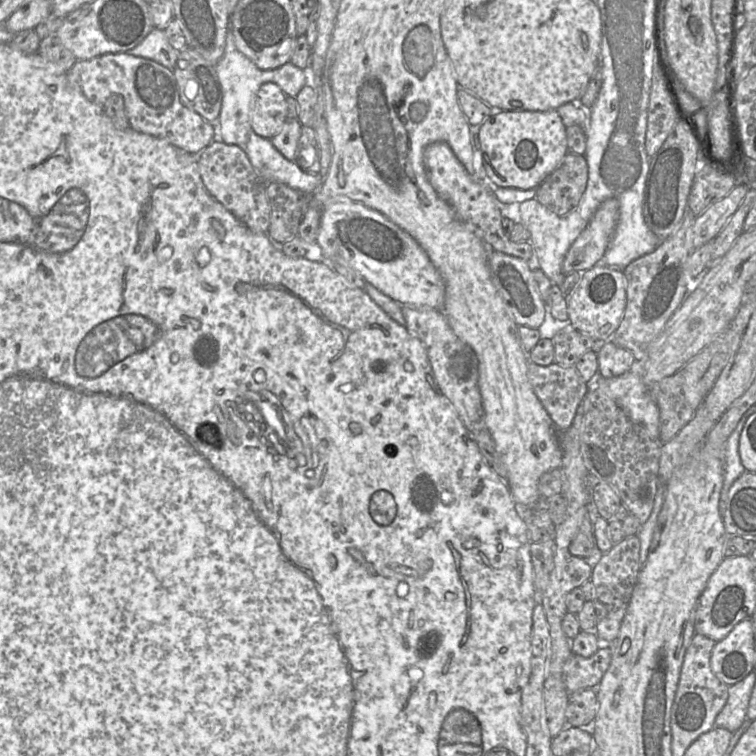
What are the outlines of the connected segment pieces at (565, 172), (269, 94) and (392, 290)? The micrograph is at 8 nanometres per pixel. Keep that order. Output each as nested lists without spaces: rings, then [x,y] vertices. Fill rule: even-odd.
[[[567,153],[556,169],[535,188],[535,199],[557,215],[566,215],[578,206],[587,182],[585,156]]]
[[[275,83],[263,84],[251,103],[253,131],[263,138],[277,135],[288,120],[288,97]]]
[[[346,196],[330,197],[322,207],[316,242],[326,262],[356,271],[402,306],[442,309],[445,285],[440,273],[419,243],[379,211]]]

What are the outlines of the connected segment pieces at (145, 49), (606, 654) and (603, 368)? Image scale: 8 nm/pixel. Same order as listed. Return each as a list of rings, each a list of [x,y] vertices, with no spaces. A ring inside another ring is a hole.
[[[154,27],[141,43],[127,53],[136,57],[151,59],[173,70],[177,66],[179,52],[178,49],[170,45],[164,30]]]
[[[598,649],[591,657],[573,654],[563,665],[563,676],[568,692],[599,687],[611,662],[610,649]]]
[[[607,342],[597,353],[598,374],[605,378],[617,377],[637,367],[633,354],[613,342]]]

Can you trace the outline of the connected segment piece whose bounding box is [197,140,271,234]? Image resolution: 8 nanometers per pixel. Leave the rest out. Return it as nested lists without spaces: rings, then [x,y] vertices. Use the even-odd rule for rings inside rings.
[[[214,140],[197,155],[197,162],[208,193],[249,229],[267,234],[271,206],[266,195],[266,186],[270,181],[265,181],[257,174],[247,154],[237,145]]]

